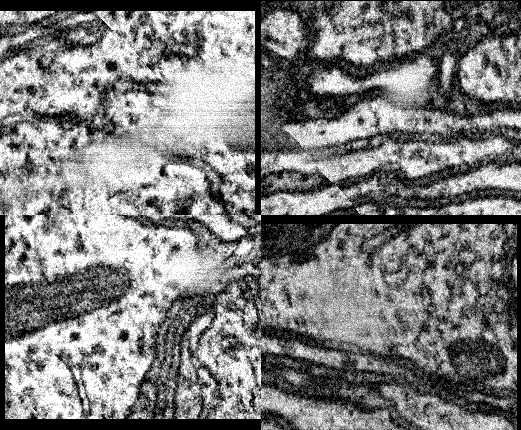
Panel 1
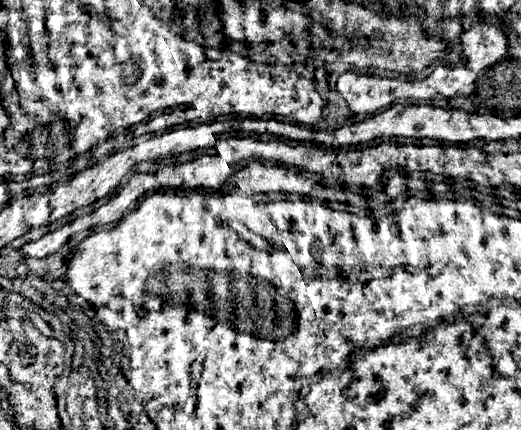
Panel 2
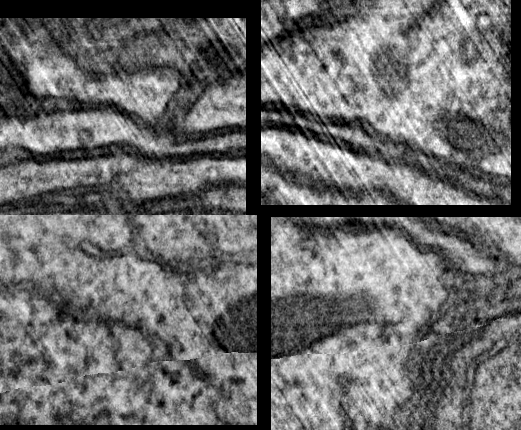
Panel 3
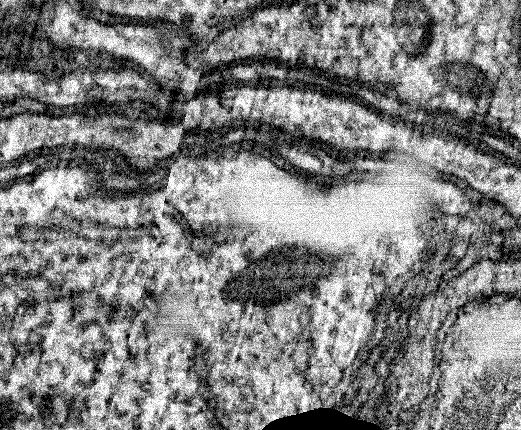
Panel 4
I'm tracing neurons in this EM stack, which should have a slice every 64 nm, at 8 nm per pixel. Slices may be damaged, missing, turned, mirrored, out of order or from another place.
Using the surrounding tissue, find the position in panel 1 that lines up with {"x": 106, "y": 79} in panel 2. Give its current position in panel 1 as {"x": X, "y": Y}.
{"x": 397, "y": 297}

